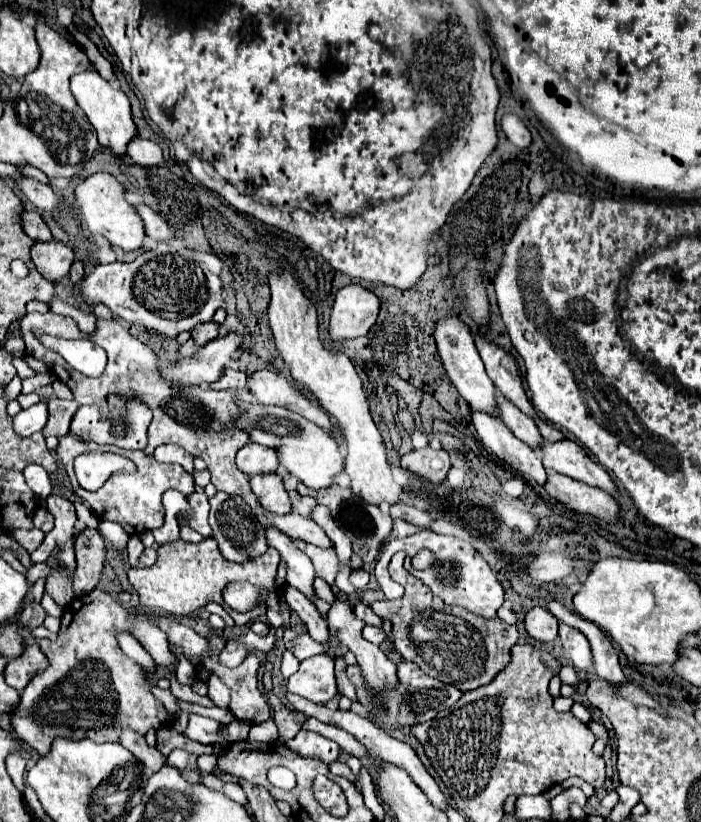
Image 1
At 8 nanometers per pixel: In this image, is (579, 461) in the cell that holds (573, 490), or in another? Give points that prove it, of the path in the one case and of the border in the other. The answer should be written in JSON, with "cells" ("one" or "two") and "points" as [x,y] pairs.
{"cells":"two","points":[[548,471],[561,473],[576,479],[576,481],[583,481],[588,485],[600,487],[600,489],[607,491],[613,496]]}

